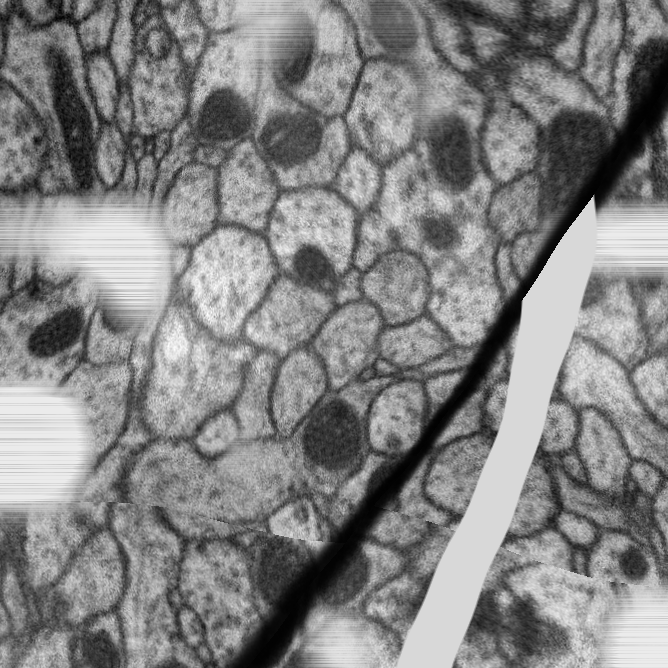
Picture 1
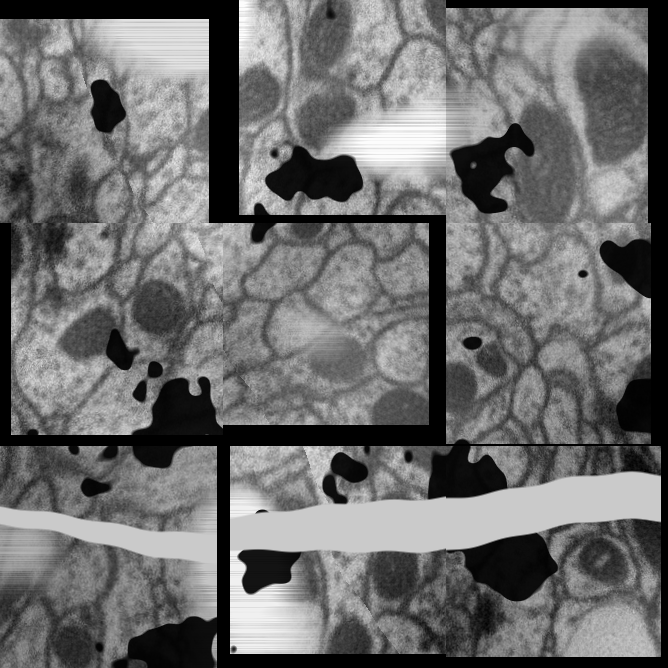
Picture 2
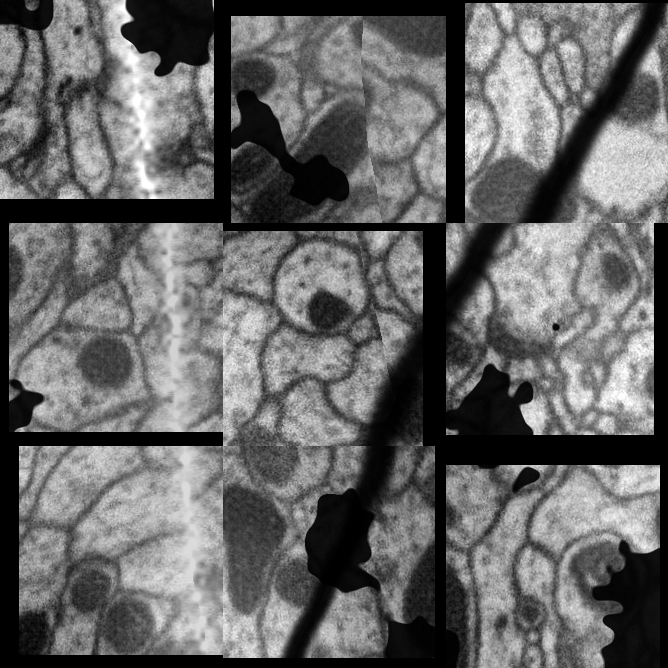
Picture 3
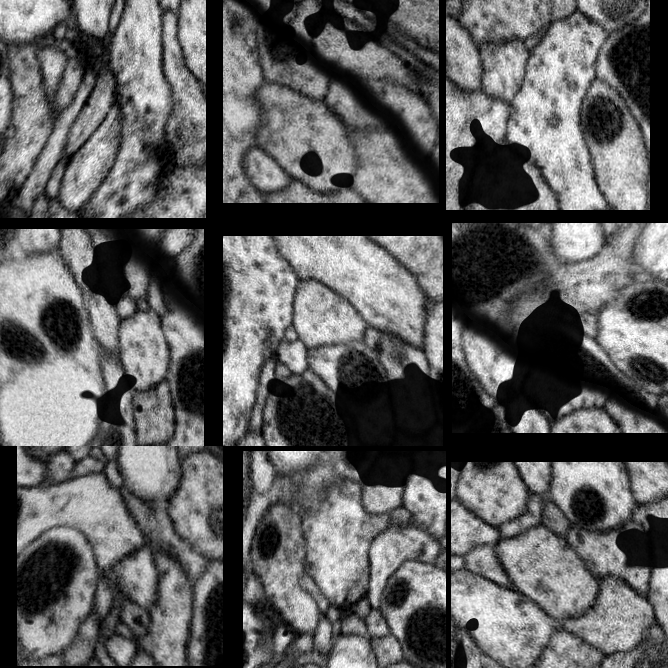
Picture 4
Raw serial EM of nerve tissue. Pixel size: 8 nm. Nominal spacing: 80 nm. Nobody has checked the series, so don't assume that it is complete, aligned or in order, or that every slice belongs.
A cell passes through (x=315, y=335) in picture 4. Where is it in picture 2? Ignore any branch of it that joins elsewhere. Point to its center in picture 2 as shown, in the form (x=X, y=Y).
(x=78, y=580)

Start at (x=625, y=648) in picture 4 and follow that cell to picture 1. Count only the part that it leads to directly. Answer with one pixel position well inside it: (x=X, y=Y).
(x=301, y=381)

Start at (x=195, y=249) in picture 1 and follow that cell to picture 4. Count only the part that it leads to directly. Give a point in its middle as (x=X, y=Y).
(x=234, y=304)

